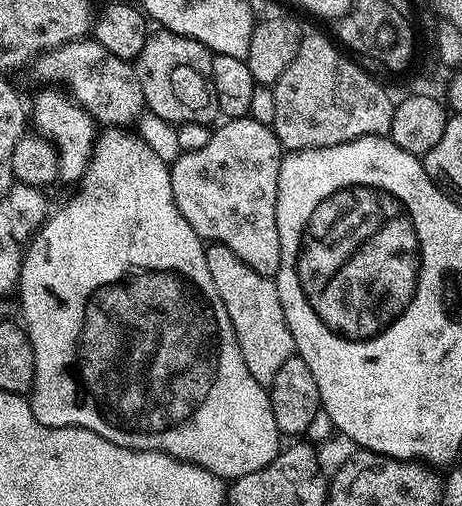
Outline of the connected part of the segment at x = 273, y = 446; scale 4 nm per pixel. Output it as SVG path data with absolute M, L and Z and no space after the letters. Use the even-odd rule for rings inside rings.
M106 127L101 130L89 168L75 189L78 190L74 198L63 209L55 213L53 210L26 246L16 290L16 297L22 300L21 320L34 352L34 388L28 397L34 417L53 429L75 425L77 429L92 431L120 447L167 453L178 461L199 465L218 479L252 475L252 471L268 467L268 463L272 463L280 452L280 434L276 427L276 415L272 415L270 395L267 386L252 379L244 363L244 355L240 355L240 343L236 339L236 331L232 331L232 319L228 319L228 311L224 311L224 303L220 303L220 295L216 295L216 286L208 271L206 245L196 231L192 231L188 219L180 215L180 207L176 207L172 199L170 165L160 159L137 132L122 127Z

